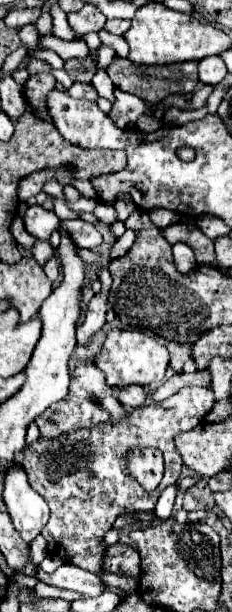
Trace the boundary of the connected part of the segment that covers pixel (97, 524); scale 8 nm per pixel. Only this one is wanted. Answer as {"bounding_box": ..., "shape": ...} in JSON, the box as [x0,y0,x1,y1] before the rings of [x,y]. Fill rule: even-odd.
{"bounding_box":[21,388,215,590],"shape":[[[183,388],[163,402],[129,410],[129,416],[121,422],[105,422],[91,430],[73,430],[55,442],[39,438],[37,442],[29,444],[23,450],[21,466],[29,476],[29,484],[45,498],[51,508],[51,518],[41,532],[47,540],[49,556],[57,556],[67,564],[95,572],[107,588],[115,586],[119,590],[135,590],[137,578],[99,572],[105,552],[103,536],[121,512],[153,510],[159,494],[167,486],[177,484],[183,460],[175,450],[173,438],[179,432],[195,428],[213,408],[213,404],[215,398],[209,388]],[[143,446],[161,450],[165,458],[163,482],[151,492],[143,490],[143,486],[131,474],[127,474],[127,454]]]}

